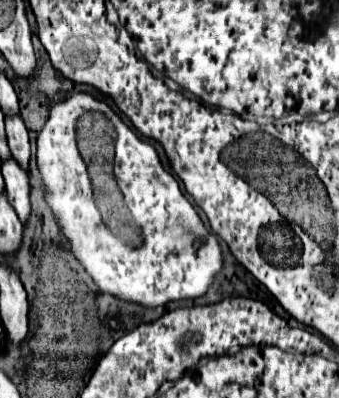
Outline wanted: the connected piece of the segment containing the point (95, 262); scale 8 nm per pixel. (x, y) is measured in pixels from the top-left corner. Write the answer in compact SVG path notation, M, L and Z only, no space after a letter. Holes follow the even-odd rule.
M74 93L72 97L60 101L60 103L52 103L48 123L40 131L36 145L38 145L38 153L36 153L38 167L42 173L44 185L48 189L46 199L54 211L54 217L59 226L58 233L62 233L62 237L70 245L68 247L70 253L84 265L84 269L90 273L90 277L96 281L96 285L102 291L112 293L114 297L120 297L130 303L140 303L144 307L158 307L158 305L166 305L168 301L176 301L176 299L196 299L206 293L206 289L214 281L214 275L220 273L220 269L222 269L222 249L220 249L216 237L210 237L210 233L206 231L196 209L180 191L176 179L162 167L156 149L150 143L142 141L132 129L128 129L124 125L124 121L110 109L108 103L96 101L94 97L90 97L86 93ZM90 111L104 113L116 129L114 177L124 195L124 203L130 211L130 223L136 225L138 237L124 237L124 239L116 237L112 233L112 229L118 229L118 227L108 227L106 221L104 221L104 241L95 241L92 237L91 218L100 217L100 211L96 209L96 203L92 197L92 181L86 171L86 163L76 145L76 121L84 113L90 113Z

